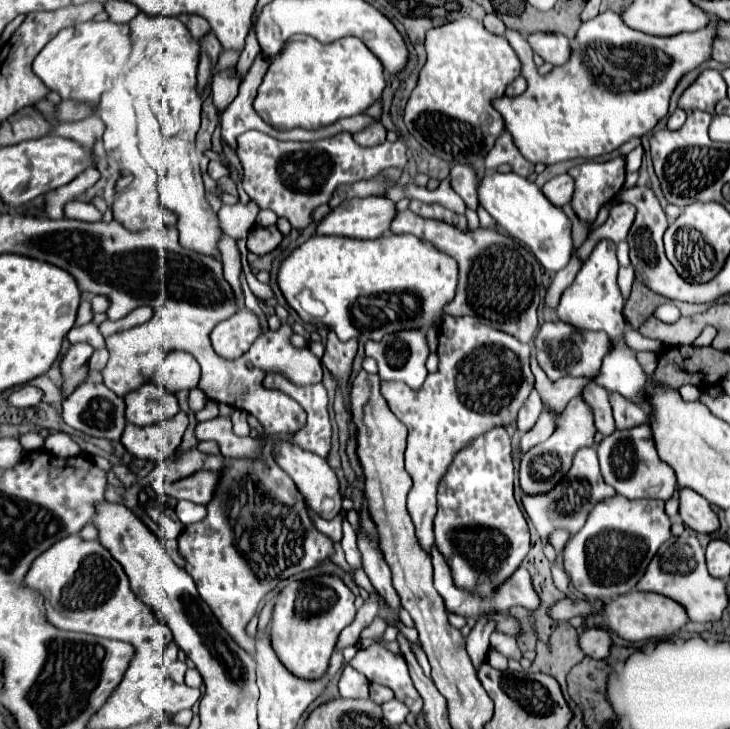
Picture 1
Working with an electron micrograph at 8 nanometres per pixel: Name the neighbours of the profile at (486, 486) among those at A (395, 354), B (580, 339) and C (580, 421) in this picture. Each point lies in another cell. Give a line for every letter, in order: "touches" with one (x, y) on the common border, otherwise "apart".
A: apart
B: apart
C: touches (516, 473)

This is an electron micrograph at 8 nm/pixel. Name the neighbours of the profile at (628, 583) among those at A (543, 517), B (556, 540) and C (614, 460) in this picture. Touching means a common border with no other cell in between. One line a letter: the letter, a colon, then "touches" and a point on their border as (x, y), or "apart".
A: touches (591, 511)
B: touches (565, 546)
C: touches (639, 498)

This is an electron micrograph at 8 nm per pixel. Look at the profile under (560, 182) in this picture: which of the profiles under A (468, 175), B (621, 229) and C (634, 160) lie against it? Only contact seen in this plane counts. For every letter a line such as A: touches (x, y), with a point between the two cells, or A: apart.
A: apart
B: apart
C: apart

